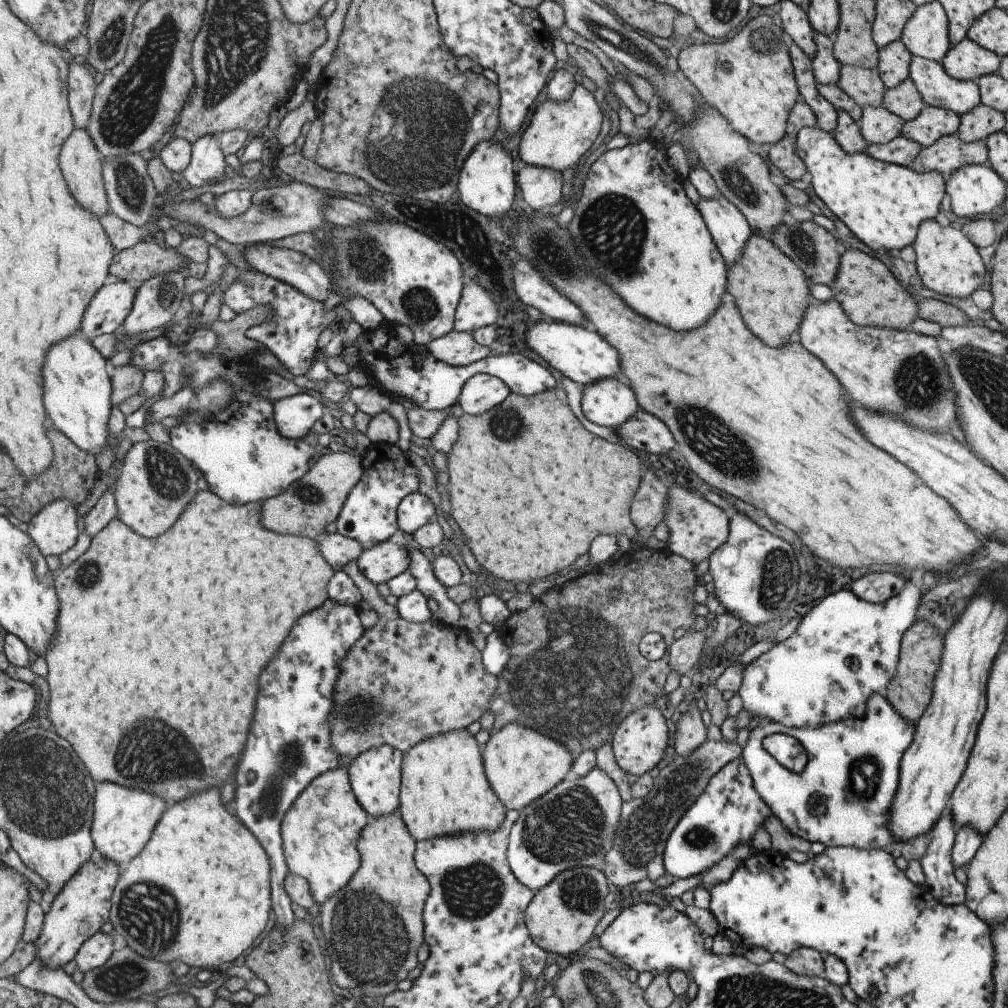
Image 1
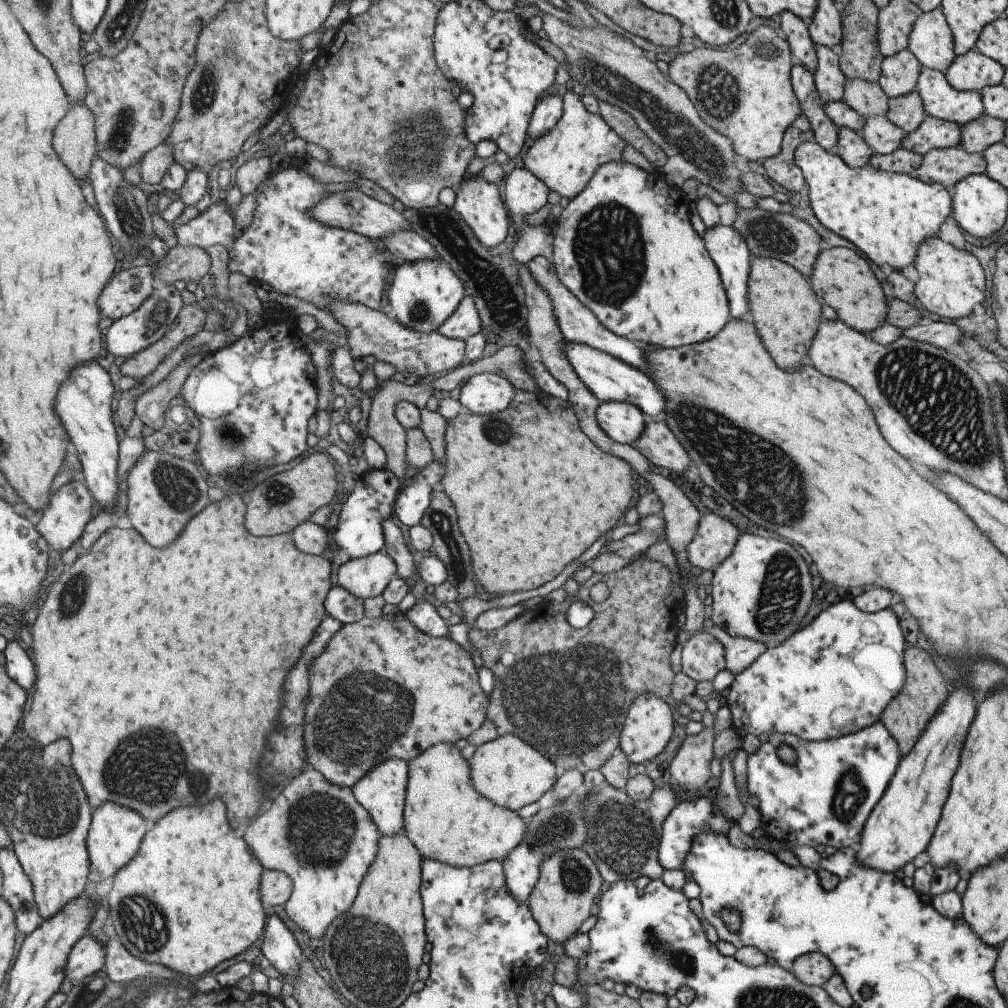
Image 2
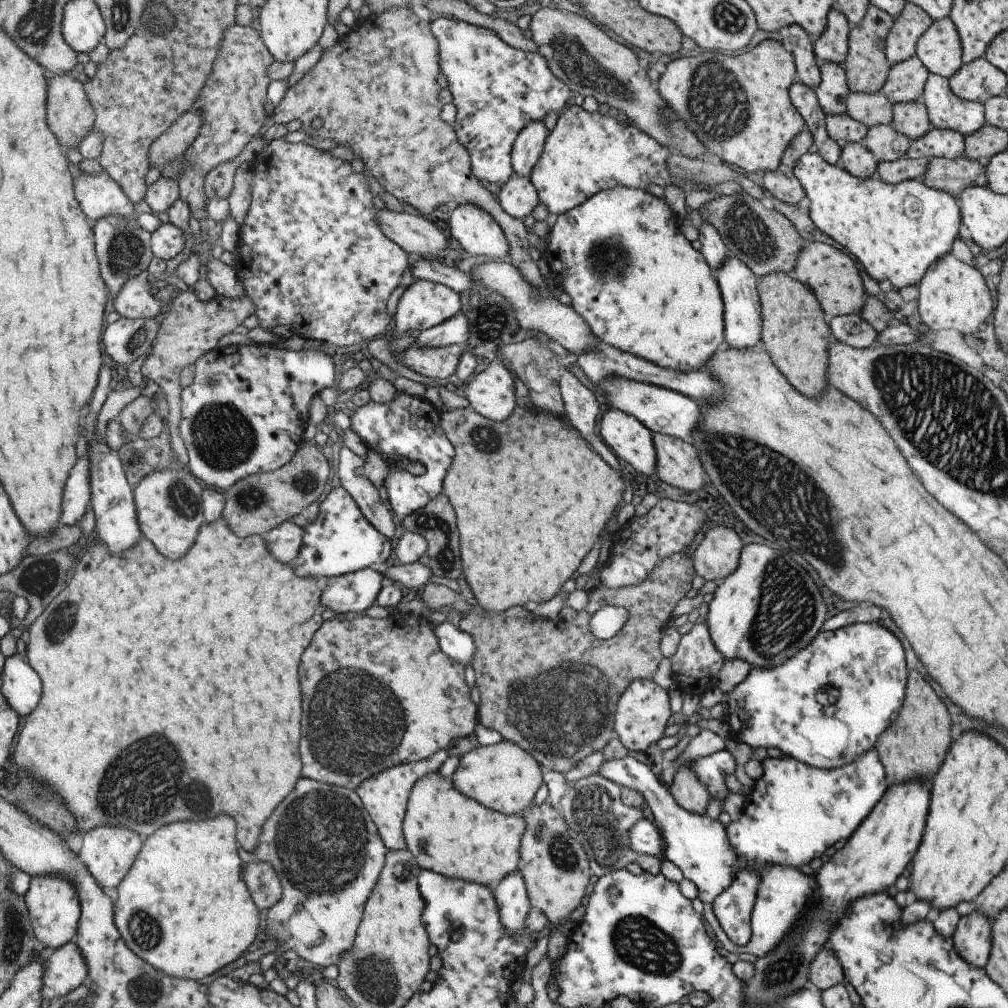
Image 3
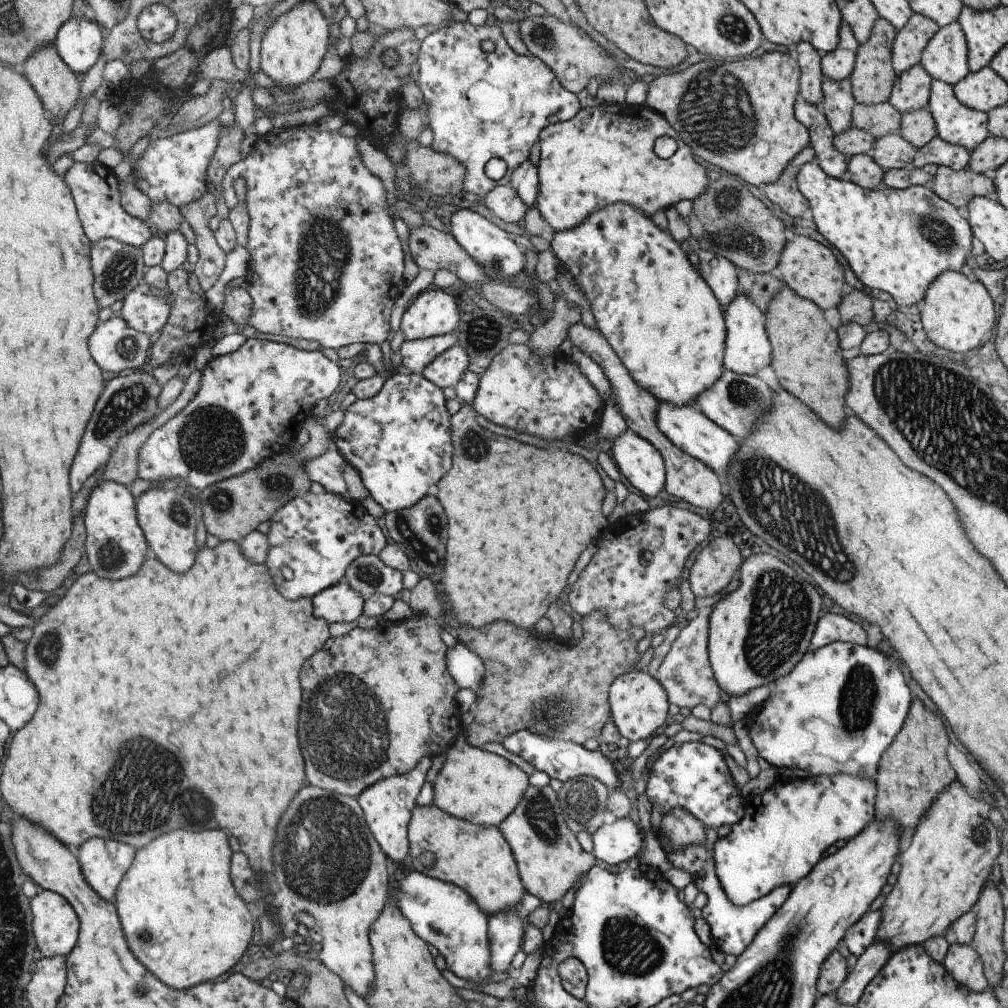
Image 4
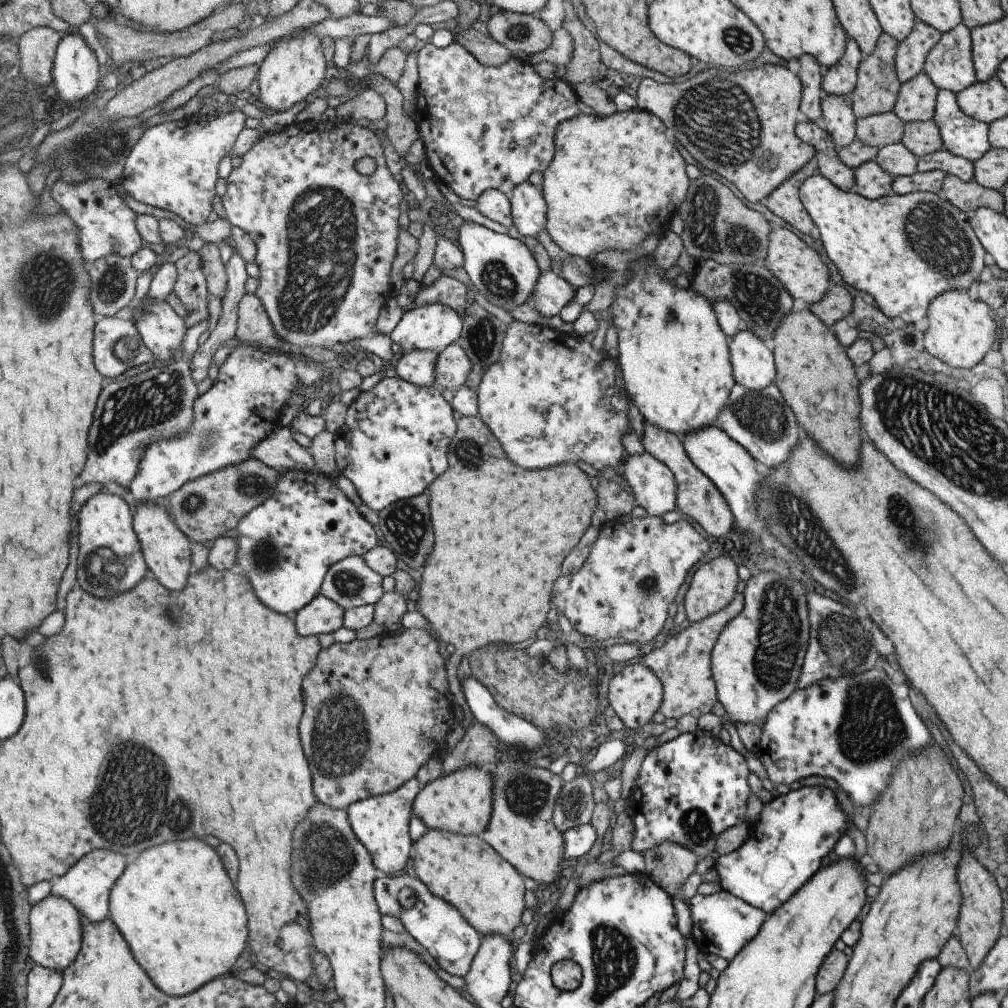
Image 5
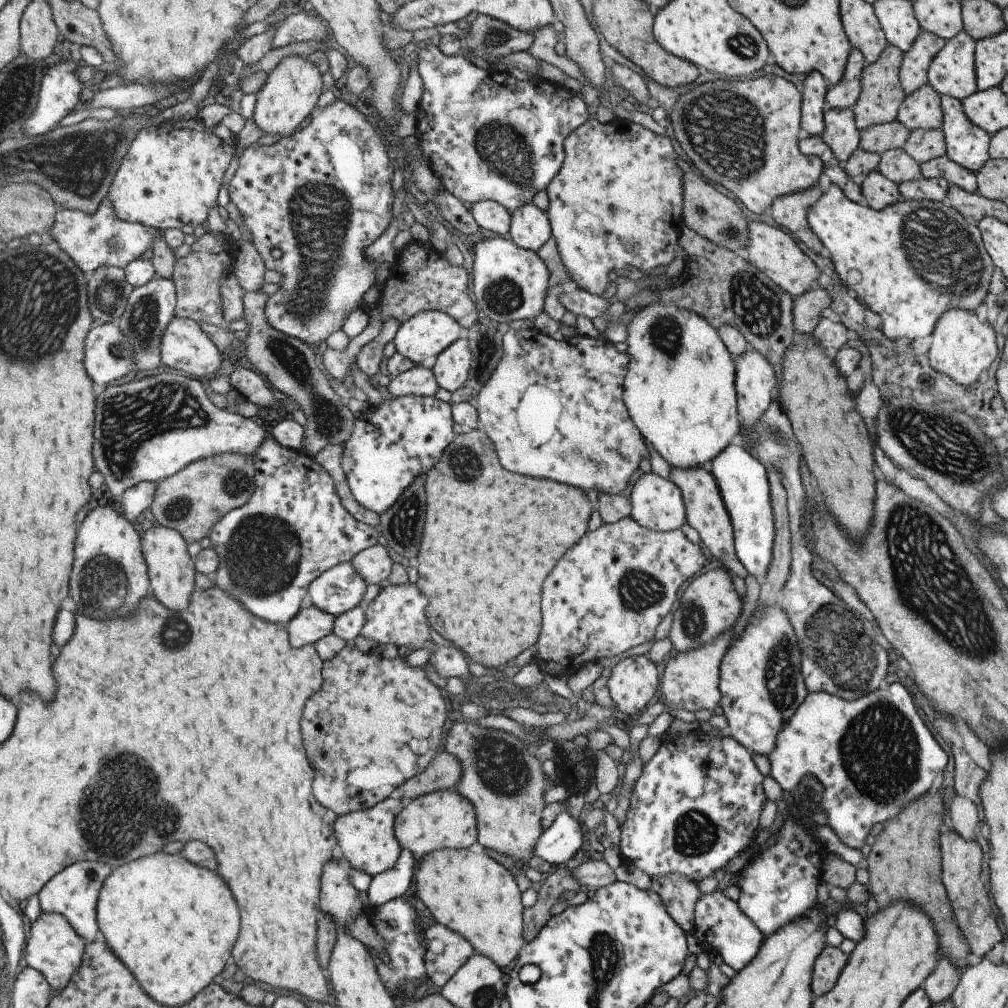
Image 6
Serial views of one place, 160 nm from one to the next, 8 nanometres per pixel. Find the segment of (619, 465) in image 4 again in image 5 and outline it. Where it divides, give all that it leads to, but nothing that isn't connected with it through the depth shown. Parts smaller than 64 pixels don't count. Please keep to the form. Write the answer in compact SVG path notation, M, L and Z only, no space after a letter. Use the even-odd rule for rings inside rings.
M645 451L641 454L625 454L622 464L623 480L633 492L635 505L642 506L647 514L656 517L661 517L663 512L675 510L675 481L665 464Z

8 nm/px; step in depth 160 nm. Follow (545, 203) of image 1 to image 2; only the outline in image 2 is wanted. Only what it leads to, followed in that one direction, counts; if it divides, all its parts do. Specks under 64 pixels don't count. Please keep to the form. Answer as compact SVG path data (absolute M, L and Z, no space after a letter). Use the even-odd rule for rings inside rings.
M525 167L513 169L504 181L504 206L516 219L537 212L547 202L550 190Z

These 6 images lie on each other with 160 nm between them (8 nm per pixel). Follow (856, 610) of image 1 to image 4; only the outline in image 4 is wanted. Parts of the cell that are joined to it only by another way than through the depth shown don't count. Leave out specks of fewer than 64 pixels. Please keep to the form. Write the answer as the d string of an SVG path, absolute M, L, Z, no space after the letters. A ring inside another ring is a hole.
M847 642L827 644L823 648L817 648L815 652L807 650L806 654L801 657L798 663L795 663L795 666L787 674L775 678L770 691L767 699L742 718L751 744L755 747L758 756L766 760L769 765L775 766L778 772L787 772L792 768L799 768L806 770L809 775L813 776L831 776L841 773L874 778L879 757L890 745L891 740L894 739L894 734L902 727L902 722L905 720L905 715L911 702L909 688L907 688L899 668L897 666L889 666L889 656L887 654L883 654L879 650L873 650L873 648L867 648L867 646L857 646L857 644L847 644Z

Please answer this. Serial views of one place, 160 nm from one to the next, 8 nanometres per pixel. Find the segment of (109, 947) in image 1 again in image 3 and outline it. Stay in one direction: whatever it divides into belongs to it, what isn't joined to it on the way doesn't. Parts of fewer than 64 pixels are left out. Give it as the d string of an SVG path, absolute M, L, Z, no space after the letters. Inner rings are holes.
M67 943L49 952L46 958L43 994L47 1000L55 1001L71 994L90 978L85 955L77 943Z

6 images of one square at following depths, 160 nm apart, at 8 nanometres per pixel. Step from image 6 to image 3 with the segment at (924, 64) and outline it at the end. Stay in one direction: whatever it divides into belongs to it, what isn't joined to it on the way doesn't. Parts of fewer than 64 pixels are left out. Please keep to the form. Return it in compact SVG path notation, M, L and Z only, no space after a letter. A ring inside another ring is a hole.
M905 2L893 19L883 43L885 58L891 65L914 55L916 42L931 21L932 18L921 8Z

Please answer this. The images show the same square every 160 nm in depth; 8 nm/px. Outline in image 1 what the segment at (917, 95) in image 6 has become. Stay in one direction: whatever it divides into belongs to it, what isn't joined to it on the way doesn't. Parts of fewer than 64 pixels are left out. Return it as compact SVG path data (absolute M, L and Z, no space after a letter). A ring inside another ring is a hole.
M900 39L878 47L878 61L875 67L885 89L893 88L908 76L910 58L910 52Z

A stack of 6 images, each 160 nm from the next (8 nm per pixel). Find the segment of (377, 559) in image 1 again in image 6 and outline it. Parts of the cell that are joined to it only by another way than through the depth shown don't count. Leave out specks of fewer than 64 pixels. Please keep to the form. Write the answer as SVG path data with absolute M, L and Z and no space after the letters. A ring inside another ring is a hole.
M303 605L298 614L283 627L289 633L290 644L299 648L313 645L317 640L332 632L334 618L328 612Z

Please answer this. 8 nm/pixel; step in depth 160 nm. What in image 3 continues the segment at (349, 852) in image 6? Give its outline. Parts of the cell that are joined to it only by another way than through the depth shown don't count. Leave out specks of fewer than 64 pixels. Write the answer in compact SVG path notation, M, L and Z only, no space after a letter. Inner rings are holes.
M443 749L428 756L425 760L403 763L402 765L386 768L381 772L376 772L375 775L370 776L354 788L355 794L358 794L359 800L361 800L373 824L375 824L379 838L381 838L381 842L383 842L387 850L406 848L402 833L402 822L411 787L413 787L414 782L417 779L421 779L424 774L439 768L448 756L448 749Z

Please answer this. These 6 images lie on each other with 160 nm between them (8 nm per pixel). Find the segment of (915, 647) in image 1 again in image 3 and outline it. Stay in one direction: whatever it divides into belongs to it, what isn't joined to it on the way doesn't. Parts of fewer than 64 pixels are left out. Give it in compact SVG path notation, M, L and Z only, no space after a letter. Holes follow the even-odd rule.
M911 670L907 676L905 700L896 717L874 744L885 768L885 782L891 786L897 782L905 782L905 778L931 778L951 742L949 724L951 720L943 700L931 690L927 680L919 672Z

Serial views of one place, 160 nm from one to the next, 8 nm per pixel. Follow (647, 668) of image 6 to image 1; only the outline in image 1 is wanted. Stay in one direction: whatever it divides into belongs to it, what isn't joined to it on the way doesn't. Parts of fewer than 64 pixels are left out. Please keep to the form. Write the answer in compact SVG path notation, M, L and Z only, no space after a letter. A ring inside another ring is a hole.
M645 705L635 709L619 723L611 738L612 752L617 766L627 774L641 776L657 766L665 746L669 744L669 732L665 725L667 710L664 706Z

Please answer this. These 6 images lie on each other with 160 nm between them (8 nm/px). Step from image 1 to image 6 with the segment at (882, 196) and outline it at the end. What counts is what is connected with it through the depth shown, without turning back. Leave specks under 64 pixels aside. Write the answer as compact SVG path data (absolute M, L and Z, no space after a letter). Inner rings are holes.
M831 184L809 205L806 219L813 234L827 248L837 276L845 283L856 300L876 312L881 318L881 332L888 339L906 336L911 341L925 338L935 321L947 309L974 312L987 293L994 264L982 243L976 223L967 220L944 202L910 200L875 210L851 202L841 189Z

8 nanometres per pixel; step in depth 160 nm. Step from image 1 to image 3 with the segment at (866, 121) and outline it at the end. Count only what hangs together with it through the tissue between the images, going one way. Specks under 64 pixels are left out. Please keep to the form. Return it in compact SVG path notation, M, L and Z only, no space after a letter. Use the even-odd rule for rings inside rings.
M873 125L866 129L866 135L861 140L862 145L875 157L876 162L892 161L896 158L903 157L905 151L910 145L910 141L902 134L895 132L893 127L889 125Z

